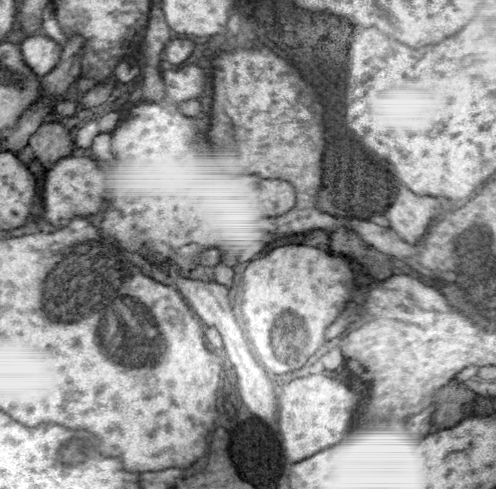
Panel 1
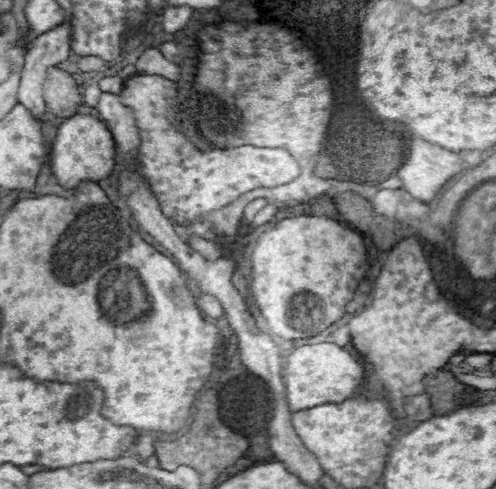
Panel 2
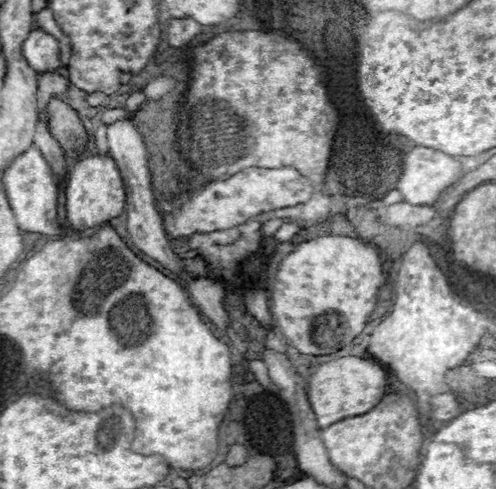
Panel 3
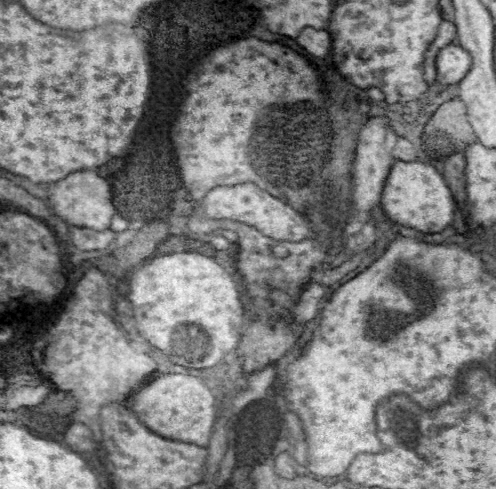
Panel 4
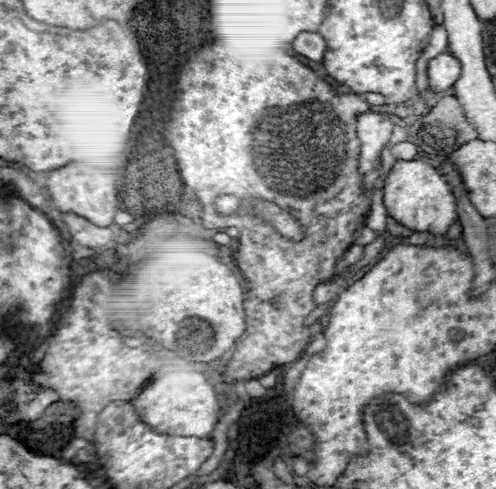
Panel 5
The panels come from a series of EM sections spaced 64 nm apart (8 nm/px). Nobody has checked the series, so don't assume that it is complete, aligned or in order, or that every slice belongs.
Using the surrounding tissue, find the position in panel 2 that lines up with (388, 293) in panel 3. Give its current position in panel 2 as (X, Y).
(372, 285)

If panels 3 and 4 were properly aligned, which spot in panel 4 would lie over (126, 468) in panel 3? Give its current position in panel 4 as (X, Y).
(393, 470)

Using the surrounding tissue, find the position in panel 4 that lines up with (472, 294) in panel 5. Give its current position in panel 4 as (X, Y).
(474, 293)

